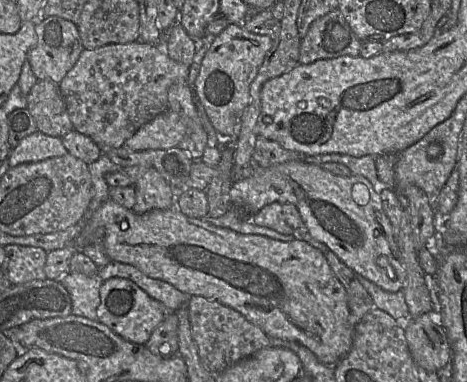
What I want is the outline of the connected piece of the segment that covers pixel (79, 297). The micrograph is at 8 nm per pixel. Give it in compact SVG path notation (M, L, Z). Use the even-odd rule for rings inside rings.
M70 271L60 282L67 289L72 301L72 314L98 321L100 288L104 280L99 275L84 275Z

